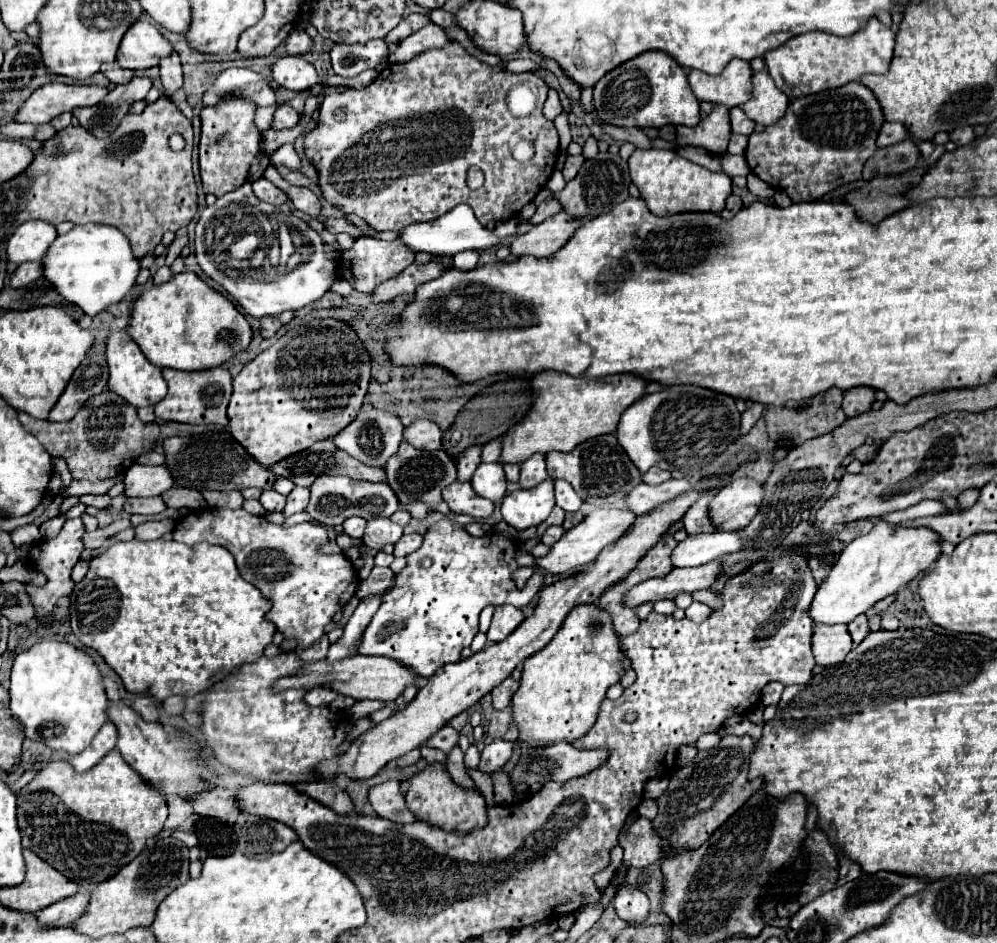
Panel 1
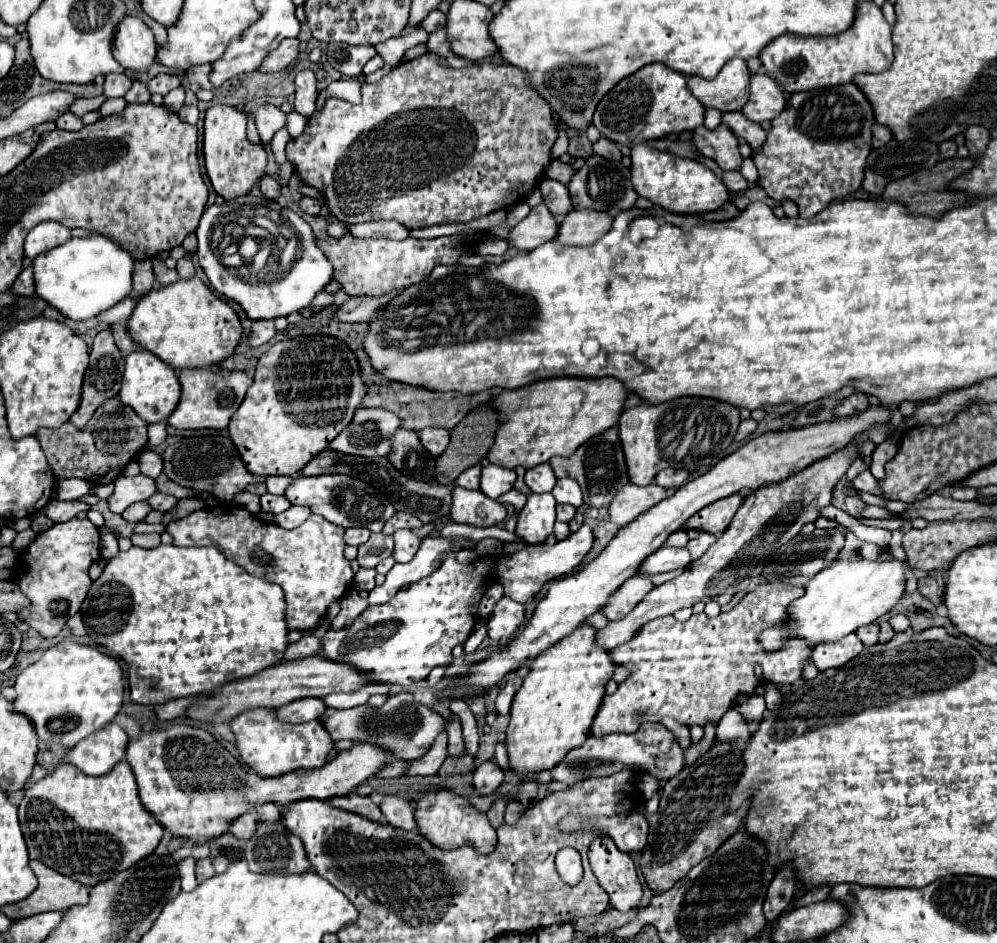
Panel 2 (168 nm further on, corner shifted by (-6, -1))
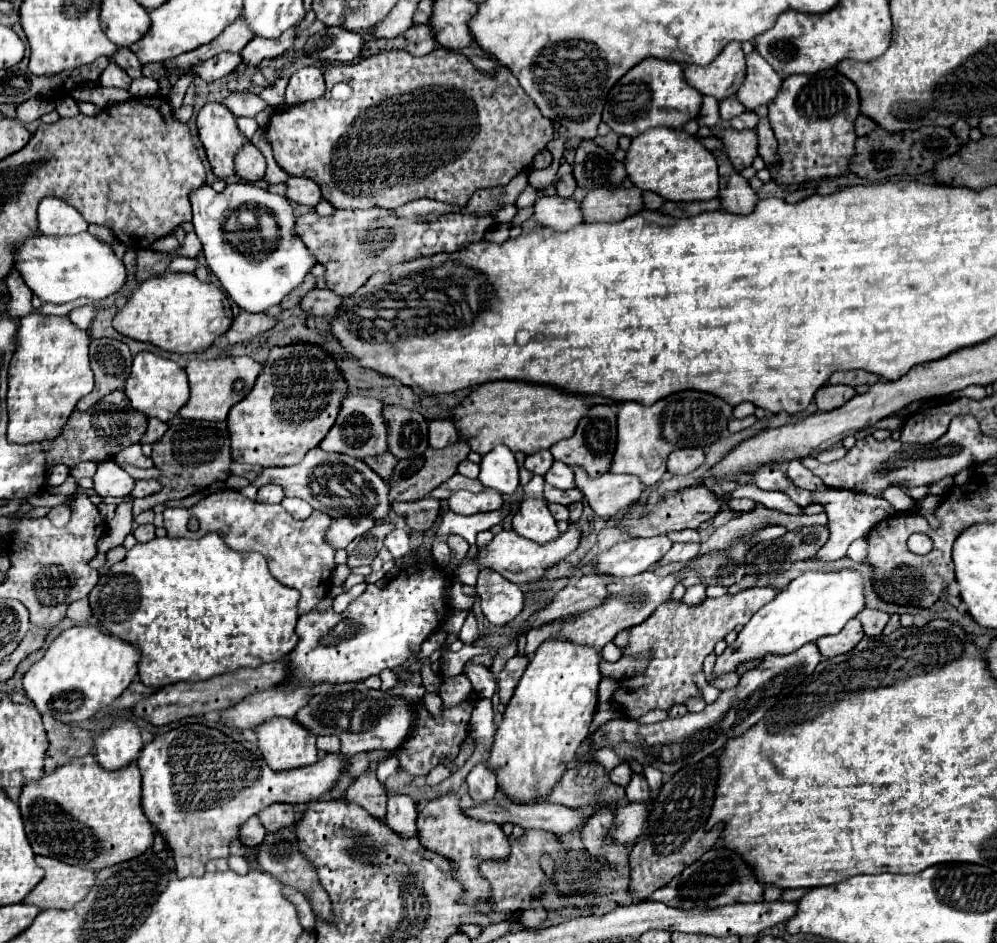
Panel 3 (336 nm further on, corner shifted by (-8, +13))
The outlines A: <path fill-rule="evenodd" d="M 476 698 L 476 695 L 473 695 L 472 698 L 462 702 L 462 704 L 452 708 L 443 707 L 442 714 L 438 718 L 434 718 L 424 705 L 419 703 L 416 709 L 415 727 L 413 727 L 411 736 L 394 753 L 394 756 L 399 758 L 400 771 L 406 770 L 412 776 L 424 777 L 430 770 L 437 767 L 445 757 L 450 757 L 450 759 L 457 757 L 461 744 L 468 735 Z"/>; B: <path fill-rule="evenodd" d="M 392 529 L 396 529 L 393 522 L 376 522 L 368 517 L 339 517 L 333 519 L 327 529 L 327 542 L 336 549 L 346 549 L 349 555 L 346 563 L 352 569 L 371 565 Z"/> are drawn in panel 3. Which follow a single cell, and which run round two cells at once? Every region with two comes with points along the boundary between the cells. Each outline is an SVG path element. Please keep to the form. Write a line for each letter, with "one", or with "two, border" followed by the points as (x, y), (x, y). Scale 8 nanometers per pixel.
A: one
B: two, border (377, 522), (364, 533), (355, 537), (346, 548)

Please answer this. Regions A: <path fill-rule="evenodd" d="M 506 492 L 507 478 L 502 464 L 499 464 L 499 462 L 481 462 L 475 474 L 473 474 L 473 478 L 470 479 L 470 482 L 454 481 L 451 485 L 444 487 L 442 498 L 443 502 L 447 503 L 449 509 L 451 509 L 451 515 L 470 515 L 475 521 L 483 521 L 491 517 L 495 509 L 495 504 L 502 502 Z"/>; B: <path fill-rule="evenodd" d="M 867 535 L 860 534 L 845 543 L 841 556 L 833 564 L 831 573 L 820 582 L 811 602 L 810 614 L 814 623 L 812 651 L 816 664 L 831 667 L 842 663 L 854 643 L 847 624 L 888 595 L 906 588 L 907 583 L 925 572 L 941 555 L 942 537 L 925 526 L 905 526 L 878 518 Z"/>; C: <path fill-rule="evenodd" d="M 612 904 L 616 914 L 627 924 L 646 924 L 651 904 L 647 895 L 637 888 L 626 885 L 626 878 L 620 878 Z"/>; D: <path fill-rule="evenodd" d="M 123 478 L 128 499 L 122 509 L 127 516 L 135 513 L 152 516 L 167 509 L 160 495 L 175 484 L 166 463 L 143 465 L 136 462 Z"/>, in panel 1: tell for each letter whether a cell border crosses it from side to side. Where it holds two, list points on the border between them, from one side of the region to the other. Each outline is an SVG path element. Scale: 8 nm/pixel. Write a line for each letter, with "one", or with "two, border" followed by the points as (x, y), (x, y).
A: two, border (470, 482), (470, 486), (480, 496), (486, 497), (494, 504)
B: two, border (816, 624), (818, 622), (846, 624)
C: one
D: two, border (159, 496), (143, 497), (128, 498)

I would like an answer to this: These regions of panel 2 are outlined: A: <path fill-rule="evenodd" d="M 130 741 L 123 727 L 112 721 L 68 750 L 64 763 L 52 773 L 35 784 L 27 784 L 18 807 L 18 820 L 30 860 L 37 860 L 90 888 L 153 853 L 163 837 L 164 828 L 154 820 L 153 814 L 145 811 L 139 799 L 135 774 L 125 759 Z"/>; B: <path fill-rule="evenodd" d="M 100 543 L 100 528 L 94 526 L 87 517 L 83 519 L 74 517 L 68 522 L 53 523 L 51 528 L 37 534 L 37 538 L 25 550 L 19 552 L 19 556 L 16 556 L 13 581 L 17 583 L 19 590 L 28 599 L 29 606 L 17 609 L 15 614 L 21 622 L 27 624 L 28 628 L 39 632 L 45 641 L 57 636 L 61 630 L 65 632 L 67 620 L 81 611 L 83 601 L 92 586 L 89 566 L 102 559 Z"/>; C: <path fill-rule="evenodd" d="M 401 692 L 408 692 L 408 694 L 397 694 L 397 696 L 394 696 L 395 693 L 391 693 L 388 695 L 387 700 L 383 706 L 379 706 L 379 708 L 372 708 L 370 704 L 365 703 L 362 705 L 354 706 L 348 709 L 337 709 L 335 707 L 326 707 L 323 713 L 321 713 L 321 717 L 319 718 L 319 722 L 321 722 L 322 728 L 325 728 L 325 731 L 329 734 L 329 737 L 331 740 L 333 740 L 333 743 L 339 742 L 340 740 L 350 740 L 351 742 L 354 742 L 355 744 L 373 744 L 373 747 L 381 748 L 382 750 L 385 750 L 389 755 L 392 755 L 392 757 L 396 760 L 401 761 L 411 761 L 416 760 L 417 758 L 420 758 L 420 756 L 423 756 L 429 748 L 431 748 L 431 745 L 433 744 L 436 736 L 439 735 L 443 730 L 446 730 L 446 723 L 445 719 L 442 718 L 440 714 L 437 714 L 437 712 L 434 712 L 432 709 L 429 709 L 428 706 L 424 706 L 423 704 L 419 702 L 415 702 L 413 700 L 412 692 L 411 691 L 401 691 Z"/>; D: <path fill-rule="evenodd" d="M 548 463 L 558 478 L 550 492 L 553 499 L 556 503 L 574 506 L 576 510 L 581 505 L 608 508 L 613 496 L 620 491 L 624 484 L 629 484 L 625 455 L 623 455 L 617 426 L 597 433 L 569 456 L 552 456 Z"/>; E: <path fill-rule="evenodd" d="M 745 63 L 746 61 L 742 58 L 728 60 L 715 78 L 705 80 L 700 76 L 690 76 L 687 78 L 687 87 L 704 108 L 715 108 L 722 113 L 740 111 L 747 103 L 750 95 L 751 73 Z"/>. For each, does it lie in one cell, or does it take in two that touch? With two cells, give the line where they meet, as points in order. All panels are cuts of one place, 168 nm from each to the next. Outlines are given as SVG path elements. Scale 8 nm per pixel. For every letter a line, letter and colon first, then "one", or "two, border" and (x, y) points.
A: two, border (124, 758), (109, 771), (98, 776), (88, 775), (73, 763), (64, 763)
B: one
C: one
D: two, border (558, 479), (566, 476), (572, 477), (581, 490), (584, 504)
E: one

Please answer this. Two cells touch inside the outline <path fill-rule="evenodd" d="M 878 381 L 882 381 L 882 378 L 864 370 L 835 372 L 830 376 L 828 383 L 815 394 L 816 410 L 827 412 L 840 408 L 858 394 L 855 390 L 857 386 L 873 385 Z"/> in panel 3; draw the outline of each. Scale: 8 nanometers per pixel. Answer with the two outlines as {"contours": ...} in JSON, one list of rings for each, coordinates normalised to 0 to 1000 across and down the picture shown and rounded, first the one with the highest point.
{"contours":[[[[853,392],[853,393],[841,393],[832,399],[830,406],[835,408],[851,407],[851,409],[864,409],[876,408],[881,404],[885,404],[884,400],[881,400],[875,394],[869,394],[867,392]]],[[[827,406],[817,418],[818,435],[829,437],[830,435],[843,433],[861,418],[858,411],[857,409],[851,409],[851,407],[835,408]]]]}

